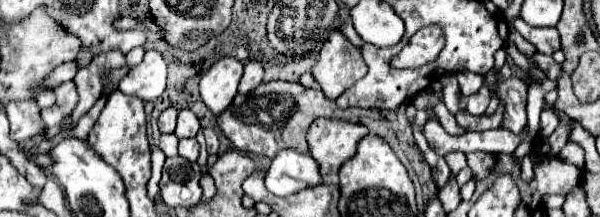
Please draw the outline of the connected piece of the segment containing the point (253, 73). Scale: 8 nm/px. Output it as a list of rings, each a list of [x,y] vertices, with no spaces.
[[[248,61],[244,65],[244,75],[240,79],[240,85],[238,85],[238,91],[240,93],[250,93],[254,87],[258,87],[262,83],[262,77],[264,77],[264,69],[260,63],[254,63],[254,61]]]

